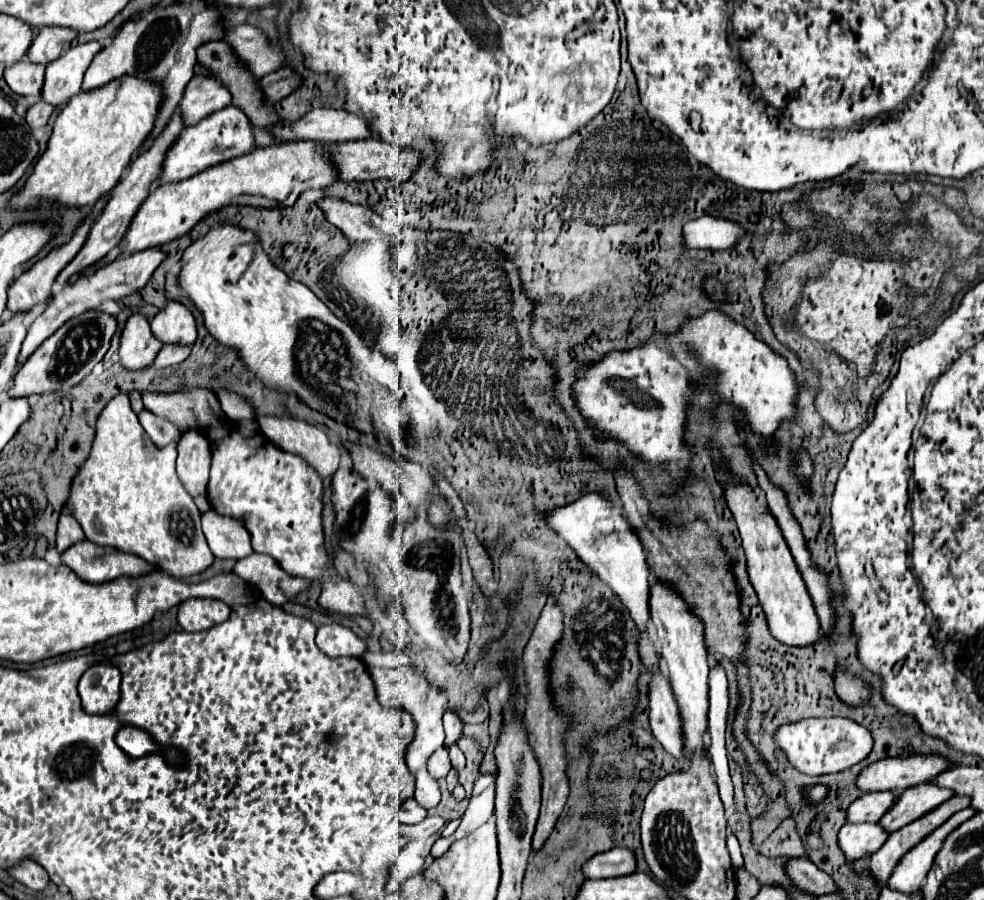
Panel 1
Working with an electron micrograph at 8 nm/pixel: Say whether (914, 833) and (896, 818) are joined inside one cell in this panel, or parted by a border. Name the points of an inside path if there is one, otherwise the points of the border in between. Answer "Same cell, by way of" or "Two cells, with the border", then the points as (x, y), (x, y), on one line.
Two cells, with the border (891, 832), (899, 831), (902, 827), (916, 822), (916, 819), (924, 818), (924, 815), (931, 814), (933, 810), (936, 810), (936, 807), (955, 797)

